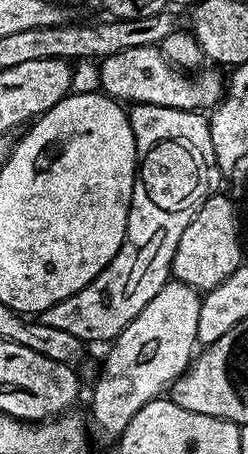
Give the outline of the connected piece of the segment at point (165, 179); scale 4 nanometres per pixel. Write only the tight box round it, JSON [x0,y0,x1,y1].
[38,103,222,345]

